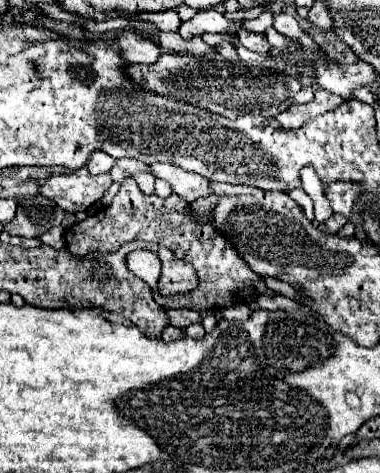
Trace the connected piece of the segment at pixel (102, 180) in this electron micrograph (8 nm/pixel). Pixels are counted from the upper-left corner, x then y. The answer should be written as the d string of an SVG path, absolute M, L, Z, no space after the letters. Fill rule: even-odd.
M88 168L76 170L74 174L68 176L68 180L64 178L64 184L62 184L62 198L76 200L76 206L64 208L64 210L66 212L82 212L82 210L90 208L94 202L98 202L104 196L104 192L110 188L110 184L112 184L110 174L92 176L88 172ZM74 190L76 190L76 198L72 198Z

